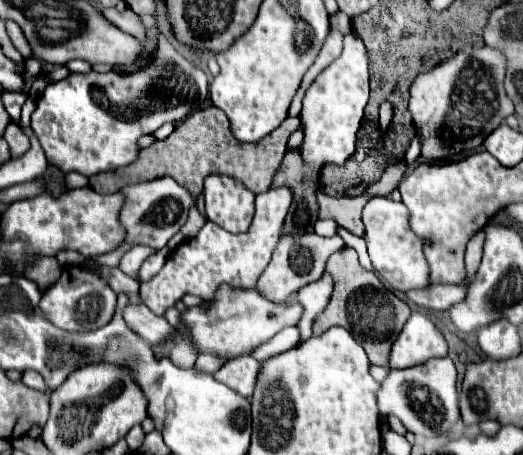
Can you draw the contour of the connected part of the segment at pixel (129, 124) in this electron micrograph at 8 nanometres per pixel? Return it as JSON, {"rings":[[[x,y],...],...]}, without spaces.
{"rings":[[[159,34],[153,60],[131,74],[69,74],[65,80],[49,84],[31,116],[31,128],[51,164],[63,172],[77,170],[93,176],[133,162],[141,136],[153,134],[165,122],[185,120],[205,102],[207,92],[207,76],[175,50],[167,36]]]}

